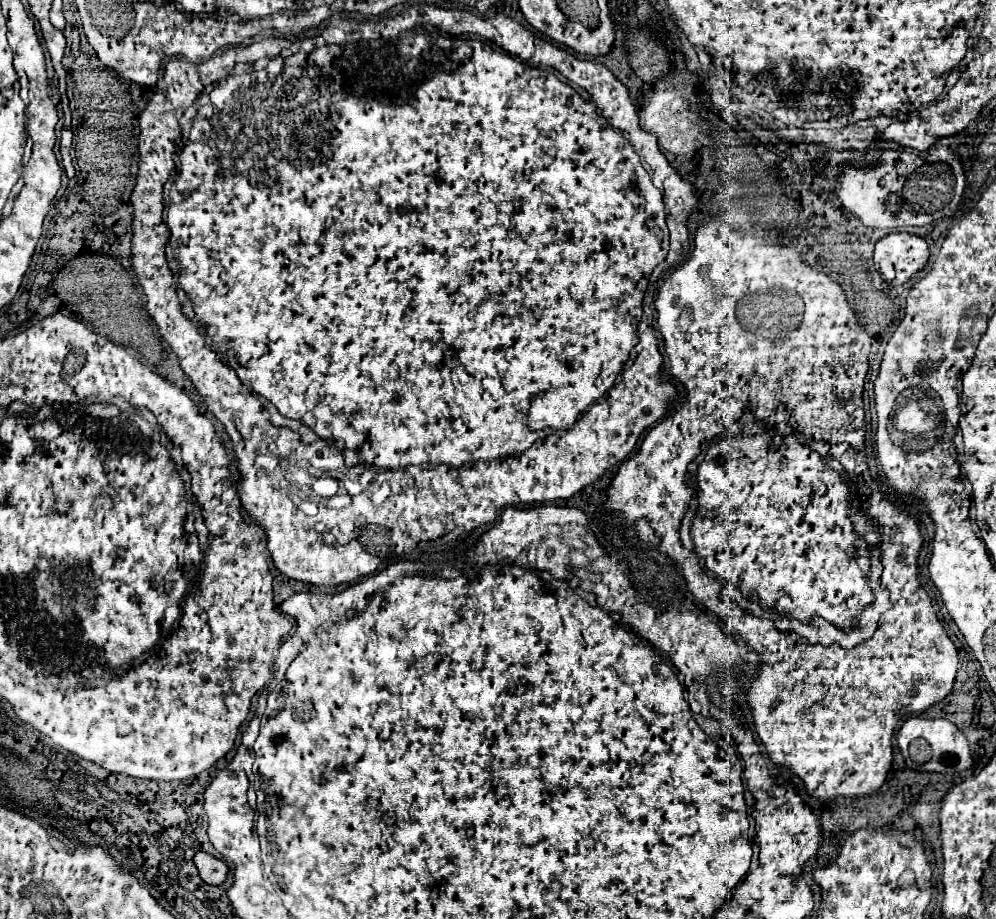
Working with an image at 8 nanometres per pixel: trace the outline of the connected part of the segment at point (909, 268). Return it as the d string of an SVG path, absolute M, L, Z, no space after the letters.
M893 232L881 238L875 244L875 256L873 256L875 264L879 264L881 260L893 262L897 272L895 280L891 282L893 286L901 286L909 282L909 278L927 264L927 258L929 258L927 242L907 232Z

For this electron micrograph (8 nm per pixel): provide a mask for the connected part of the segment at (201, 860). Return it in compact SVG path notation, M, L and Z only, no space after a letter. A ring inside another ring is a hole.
M197 852L195 854L195 866L199 868L199 876L205 884L211 884L211 886L221 886L227 878L227 864L207 852Z

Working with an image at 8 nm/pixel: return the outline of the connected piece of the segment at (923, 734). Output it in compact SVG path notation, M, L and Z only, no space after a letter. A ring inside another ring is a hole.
M909 718L899 736L897 736L897 742L899 742L899 748L901 748L901 754L905 756L905 762L909 768L915 768L919 772L935 772L935 774L955 774L955 772L963 772L963 770L969 770L973 766L973 758L971 758L971 750L969 750L969 742L965 738L965 734L955 726L951 724L949 720L925 720L925 718ZM915 738L925 738L929 742L929 746L933 748L933 758L923 764L923 766L915 766L909 758L909 742L915 740Z

